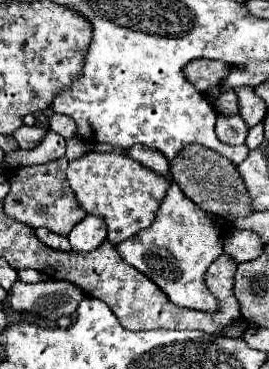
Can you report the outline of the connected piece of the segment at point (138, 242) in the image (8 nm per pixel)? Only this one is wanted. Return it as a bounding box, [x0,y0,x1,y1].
[117,182,223,314]

